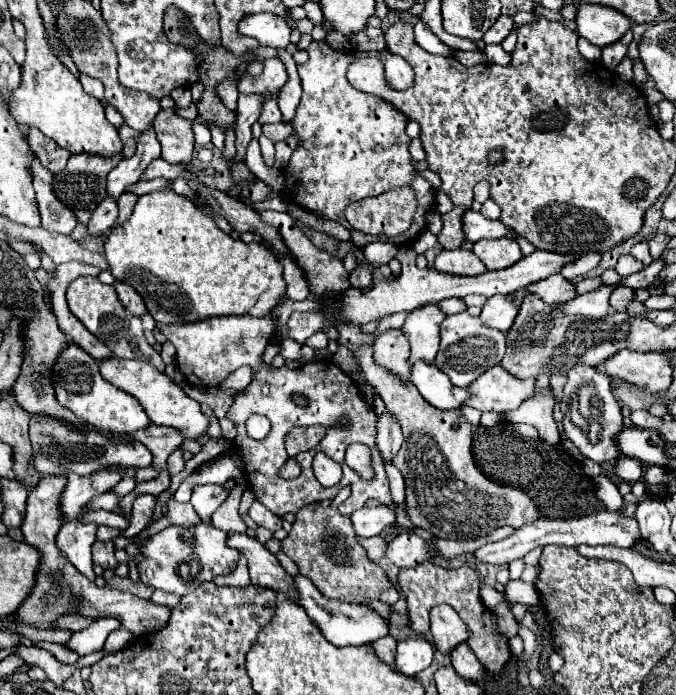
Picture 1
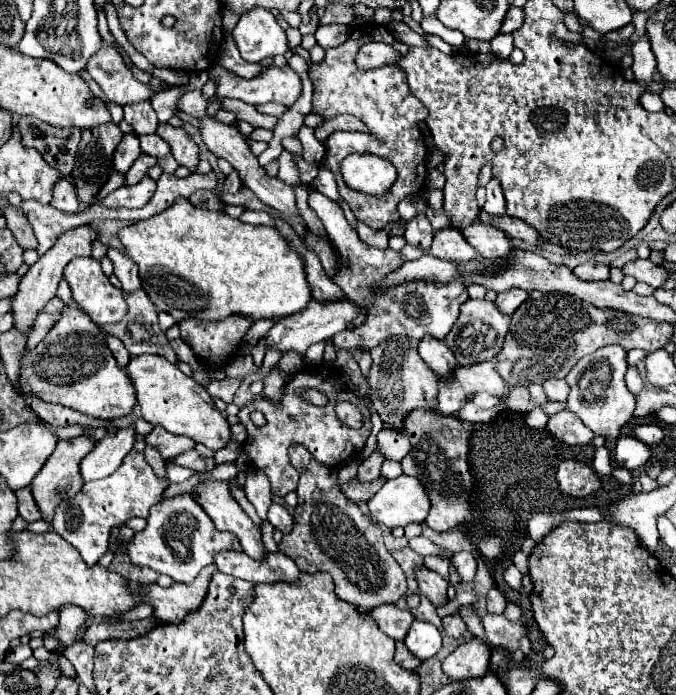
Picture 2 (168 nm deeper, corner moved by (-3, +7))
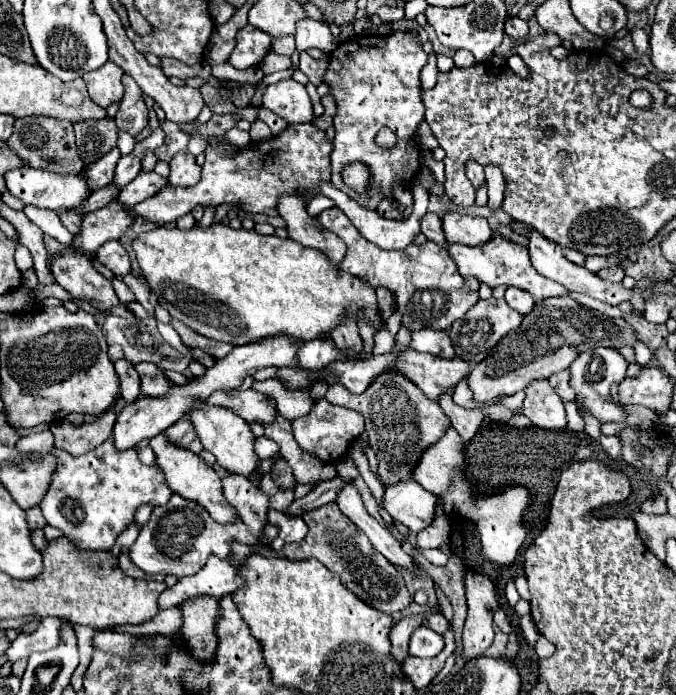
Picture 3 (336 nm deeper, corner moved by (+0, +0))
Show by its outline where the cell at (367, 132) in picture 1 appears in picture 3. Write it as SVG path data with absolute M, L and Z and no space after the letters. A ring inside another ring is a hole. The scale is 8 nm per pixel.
M396 30L390 36L354 36L350 42L344 42L338 46L338 50L332 52L330 66L326 70L324 80L332 86L330 94L334 96L338 104L338 112L334 118L334 150L332 150L332 184L354 198L360 206L376 210L378 202L382 200L384 194L390 194L390 188L394 184L404 184L408 186L412 176L418 174L420 170L420 148L414 142L414 132L418 124L424 120L424 104L422 104L422 86L420 86L420 70L426 66L428 54L422 50L420 36L410 32L410 30ZM386 126L396 134L396 144L394 148L380 148L376 144L376 134L378 130ZM350 162L362 162L368 166L370 172L374 172L374 180L368 184L366 192L358 194L350 186L344 184L342 180L342 170Z

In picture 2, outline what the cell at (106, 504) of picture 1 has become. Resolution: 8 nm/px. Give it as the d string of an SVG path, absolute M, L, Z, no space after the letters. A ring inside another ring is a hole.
M131 451L131 455L127 455L123 467L119 467L115 475L85 483L73 499L63 501L55 509L51 527L81 553L83 561L89 567L93 567L99 561L99 557L105 555L109 549L111 527L121 527L131 517L147 517L149 509L161 501L161 495L167 485L169 481L159 481L155 477L153 469L143 459L143 453Z

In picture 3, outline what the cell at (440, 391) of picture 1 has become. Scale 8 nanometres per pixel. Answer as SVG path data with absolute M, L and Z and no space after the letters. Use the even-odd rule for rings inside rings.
M422 328L422 330L412 334L410 348L418 350L418 352L428 352L428 354L434 354L440 358L452 358L454 356L454 348L452 348L452 342L450 342L450 336L446 330Z

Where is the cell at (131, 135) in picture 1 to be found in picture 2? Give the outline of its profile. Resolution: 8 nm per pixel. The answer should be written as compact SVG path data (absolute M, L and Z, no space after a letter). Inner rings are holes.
M127 133L123 137L123 141L119 143L115 155L113 155L113 167L119 171L119 173L125 173L133 163L135 159L141 155L141 147L139 147L139 137L135 133Z

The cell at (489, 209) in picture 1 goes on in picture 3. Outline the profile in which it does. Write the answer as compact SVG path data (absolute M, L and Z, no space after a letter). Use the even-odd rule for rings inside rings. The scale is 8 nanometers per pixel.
M486 164L484 174L486 174L486 182L488 182L488 204L490 204L490 208L498 208L498 206L502 206L502 200L504 200L502 170L496 164L492 164L492 166Z

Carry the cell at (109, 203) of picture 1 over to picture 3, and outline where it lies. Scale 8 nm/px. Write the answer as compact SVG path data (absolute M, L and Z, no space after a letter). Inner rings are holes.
M154 170L152 172L140 172L130 184L126 184L120 194L118 194L118 200L124 202L124 206L132 208L152 196L156 196L164 186L168 184L168 178L162 178L160 174L156 174Z

